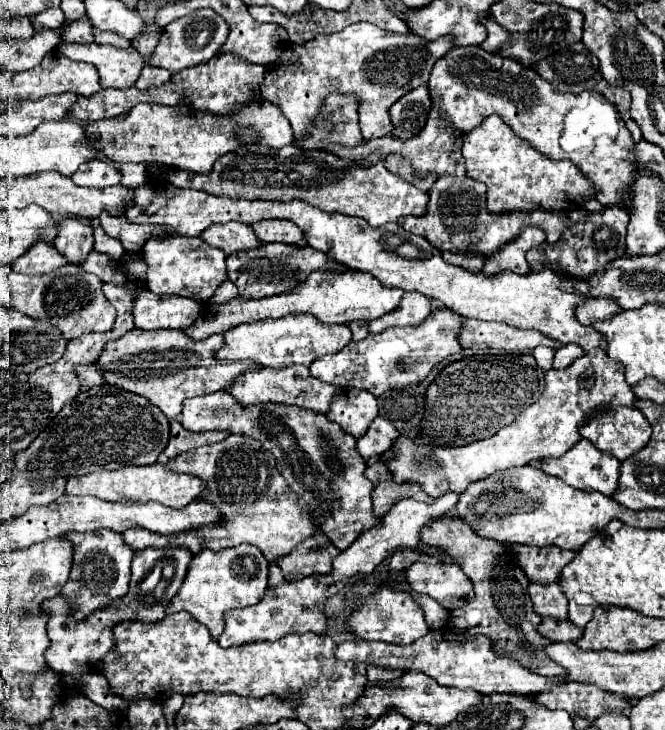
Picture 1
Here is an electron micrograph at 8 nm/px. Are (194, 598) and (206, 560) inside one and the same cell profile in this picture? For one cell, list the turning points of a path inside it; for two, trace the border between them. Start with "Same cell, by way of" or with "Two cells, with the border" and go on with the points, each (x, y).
Same cell, by way of (195, 584)

